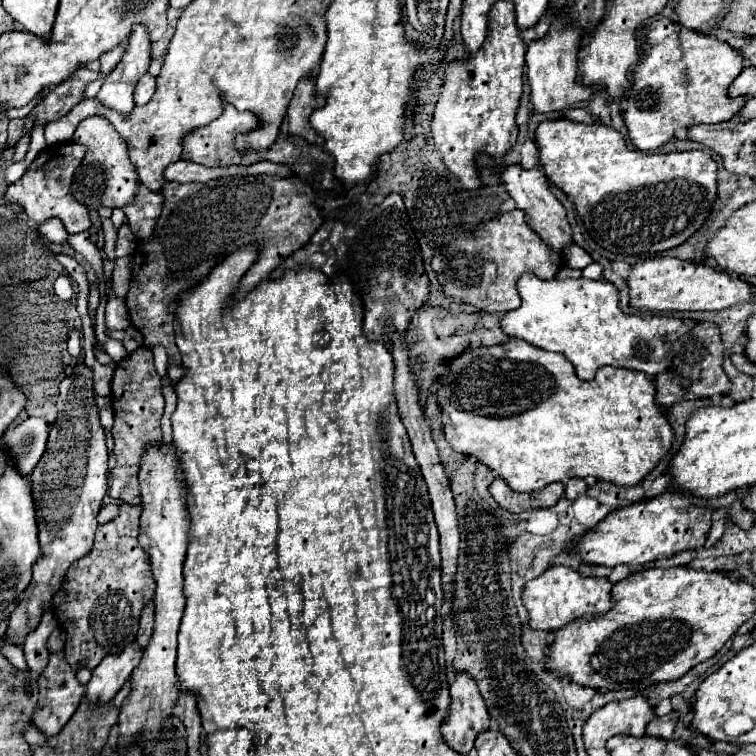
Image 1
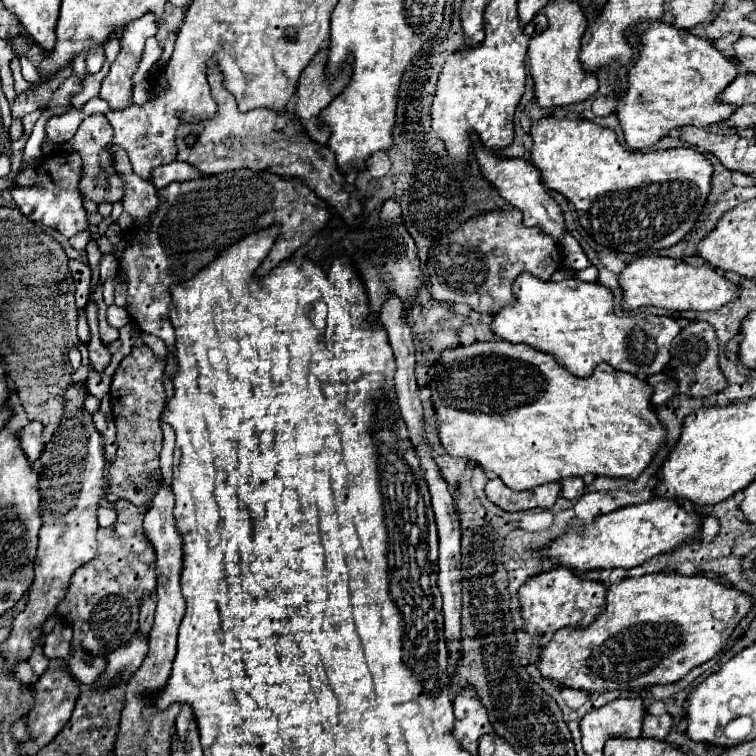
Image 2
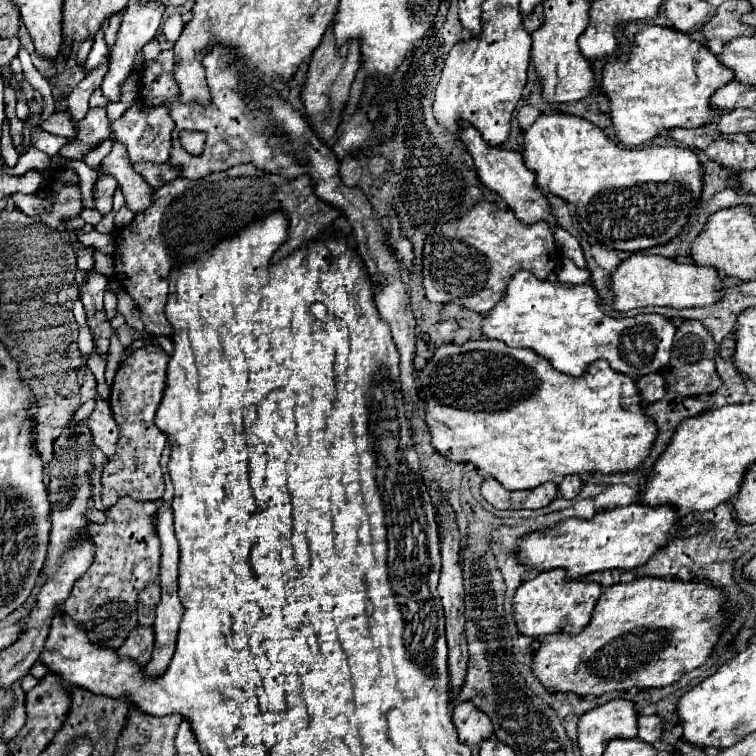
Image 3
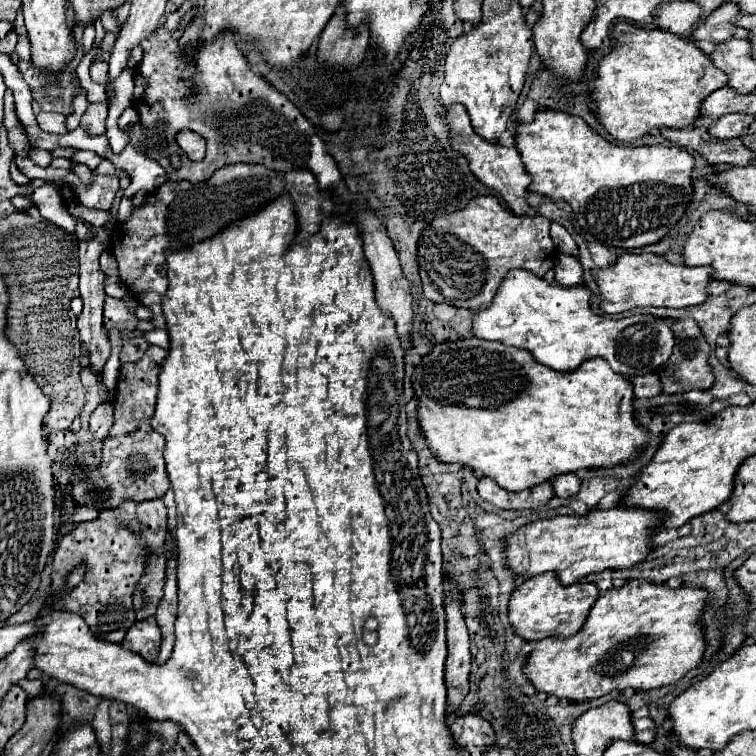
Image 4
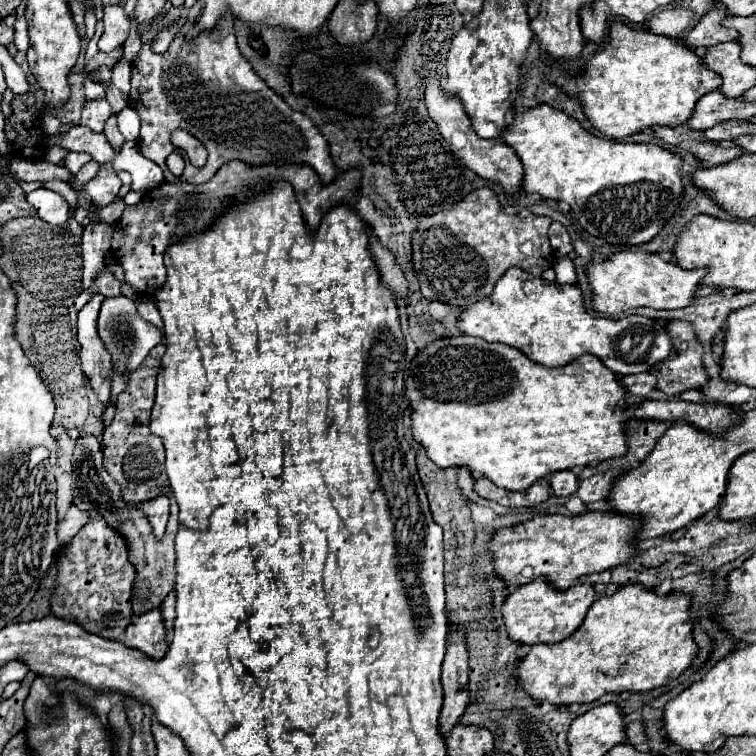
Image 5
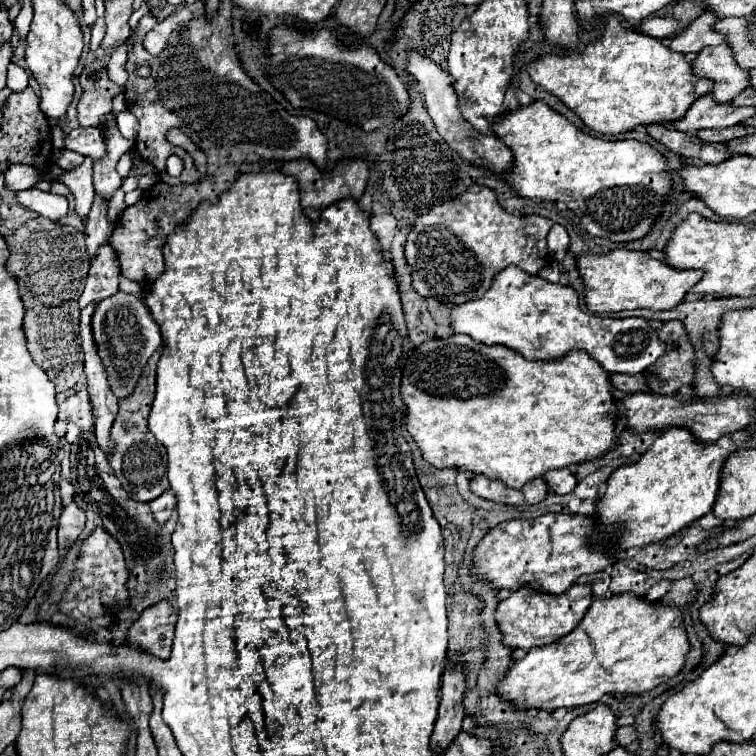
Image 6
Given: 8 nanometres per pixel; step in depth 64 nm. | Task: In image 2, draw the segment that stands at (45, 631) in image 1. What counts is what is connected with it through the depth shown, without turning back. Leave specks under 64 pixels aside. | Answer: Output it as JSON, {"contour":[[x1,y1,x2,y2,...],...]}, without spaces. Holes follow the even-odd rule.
{"contour":[[36,646,36,648,34,648,28,664,32,666,32,670,34,670,36,676,40,676,40,674,48,668,48,658,42,654,42,646]]}

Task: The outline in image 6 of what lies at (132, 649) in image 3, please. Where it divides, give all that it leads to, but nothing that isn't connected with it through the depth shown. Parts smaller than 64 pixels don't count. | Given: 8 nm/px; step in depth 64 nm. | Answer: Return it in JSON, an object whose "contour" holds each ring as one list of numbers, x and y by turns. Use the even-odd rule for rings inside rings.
{"contour":[[160,600,152,608,146,608,128,630,128,642,142,648,156,658,166,660,172,650,174,626,178,620,178,610,170,600]]}

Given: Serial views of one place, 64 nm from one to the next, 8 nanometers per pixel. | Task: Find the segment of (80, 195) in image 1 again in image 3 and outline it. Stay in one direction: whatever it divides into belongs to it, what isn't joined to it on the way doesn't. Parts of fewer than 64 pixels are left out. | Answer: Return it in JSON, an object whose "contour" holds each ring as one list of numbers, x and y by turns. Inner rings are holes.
{"contour":[[90,108,84,120,78,122,76,132,78,132,78,140,62,146,58,152,60,156,82,160,84,152,88,152,98,142,110,136,110,122,106,118,106,108]]}

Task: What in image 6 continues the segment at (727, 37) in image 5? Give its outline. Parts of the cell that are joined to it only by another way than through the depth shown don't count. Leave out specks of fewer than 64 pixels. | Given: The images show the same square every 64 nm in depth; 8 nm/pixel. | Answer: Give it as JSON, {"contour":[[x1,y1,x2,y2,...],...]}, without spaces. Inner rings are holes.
{"contour":[[706,10,692,24,688,24,682,32,668,38,666,40,668,48,672,48,674,52,680,52,680,54,696,54,706,46,724,44,726,36,714,30,714,22,716,22,716,16]]}

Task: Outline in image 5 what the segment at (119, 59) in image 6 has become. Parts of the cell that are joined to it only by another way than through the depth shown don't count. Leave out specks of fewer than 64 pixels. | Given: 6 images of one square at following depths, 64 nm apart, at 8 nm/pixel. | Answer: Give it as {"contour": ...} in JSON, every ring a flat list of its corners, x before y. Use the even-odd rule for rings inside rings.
{"contour":[[130,26,130,36,128,40,124,42,124,52,120,56,120,62,112,66,112,84,122,90,122,94,128,98,128,92,130,92,130,66,132,66,132,56,136,54,138,46,132,44,132,42,140,42,140,36,136,36,136,28]]}

